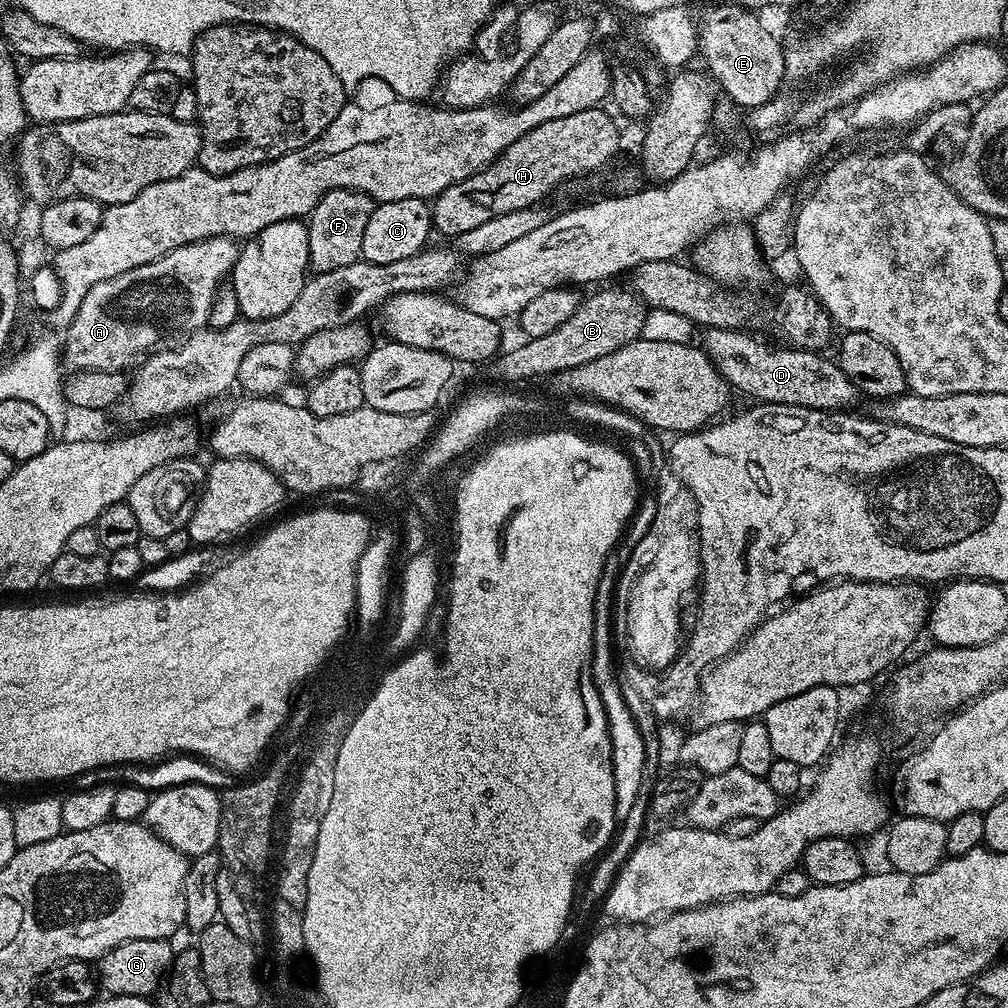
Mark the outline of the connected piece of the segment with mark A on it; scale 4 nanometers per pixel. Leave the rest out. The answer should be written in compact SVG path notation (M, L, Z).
M211 236L178 246L178 250L170 250L146 266L126 270L118 278L98 282L82 298L78 314L63 329L63 367L72 372L124 372L149 355L163 336L184 338L203 329L211 316L216 293L231 273L239 253L233 237Z

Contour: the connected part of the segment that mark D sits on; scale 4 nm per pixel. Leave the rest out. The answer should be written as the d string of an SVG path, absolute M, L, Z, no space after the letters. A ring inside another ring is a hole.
M704 328L702 334L704 334L702 347L709 358L716 363L716 369L724 375L725 380L735 391L737 388L738 391L753 396L751 398L753 401L766 404L793 404L803 408L817 408L823 412L839 412L851 409L853 407L851 404L858 399L854 382L846 378L839 363L835 359L827 360L820 352L806 352L802 348L791 346L775 348L774 345L759 340L756 337L759 335L739 328Z

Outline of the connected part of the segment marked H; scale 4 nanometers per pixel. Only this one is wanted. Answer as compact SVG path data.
M603 107L587 108L578 114L569 114L567 118L544 122L542 126L530 130L530 134L518 138L518 142L514 142L514 146L500 155L489 168L483 168L478 174L450 185L445 192L435 197L432 204L435 231L455 238L460 236L460 228L474 230L474 226L482 226L482 222L490 222L490 218L498 218L498 214L510 214L510 210L539 205L559 184L564 184L575 176L584 176L587 172L596 172L603 164L610 163L620 152L620 128L616 125L617 117L611 111L604 111Z

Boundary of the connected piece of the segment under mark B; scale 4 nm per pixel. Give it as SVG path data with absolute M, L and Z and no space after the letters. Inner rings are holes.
M604 286L601 292L596 292L593 296L584 296L581 299L580 306L578 310L574 312L566 320L566 322L562 322L562 326L558 326L558 330L554 330L550 334L542 334L542 338L534 338L533 340L525 339L523 341L524 344L520 344L517 348L512 348L507 352L507 350L501 351L499 355L495 358L487 361L486 369L488 368L488 376L492 380L532 380L535 376L548 376L548 378L555 377L558 372L565 372L566 370L570 370L574 366L582 366L586 362L594 362L594 358L602 358L602 354L612 354L614 350L618 350L622 346L626 346L630 342L634 342L635 340L641 339L642 333L644 331L644 318L646 315L646 305L643 300L640 299L639 295L635 291L629 290L627 287L624 288L608 288L612 286Z

